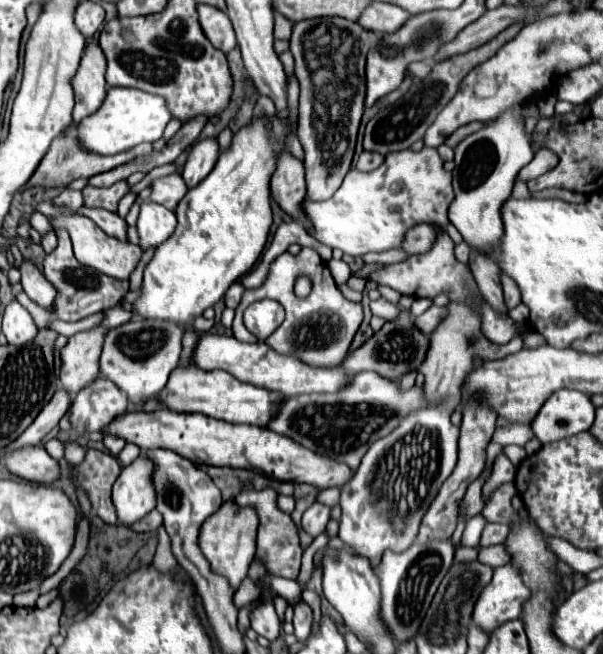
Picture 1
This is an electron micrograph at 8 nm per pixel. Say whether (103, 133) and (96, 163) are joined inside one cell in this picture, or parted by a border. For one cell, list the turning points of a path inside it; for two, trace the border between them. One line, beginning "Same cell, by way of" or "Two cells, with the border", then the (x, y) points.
Two cells, with the border (75, 133), (77, 139), (80, 140), (80, 146), (84, 150), (89, 150), (96, 154), (114, 155), (118, 152), (131, 150), (142, 144)

